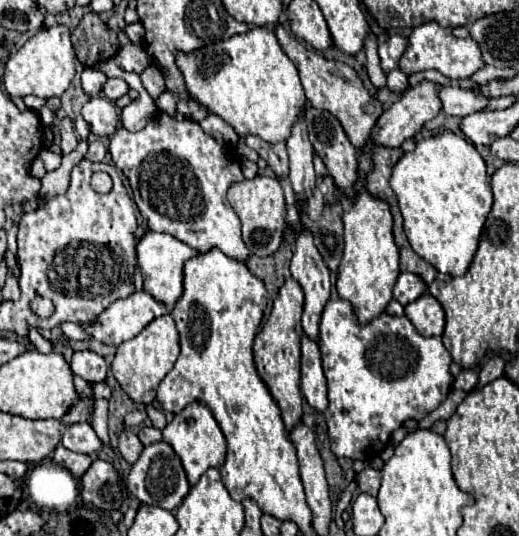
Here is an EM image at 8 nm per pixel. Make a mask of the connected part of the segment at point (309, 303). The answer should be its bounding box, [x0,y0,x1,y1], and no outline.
[290,229,332,345]

